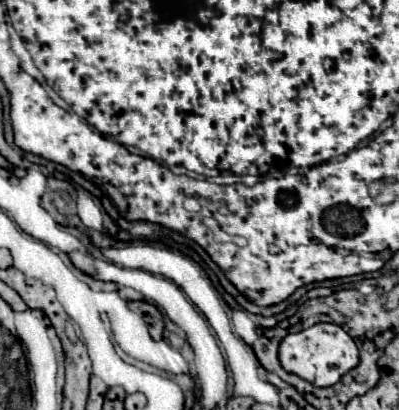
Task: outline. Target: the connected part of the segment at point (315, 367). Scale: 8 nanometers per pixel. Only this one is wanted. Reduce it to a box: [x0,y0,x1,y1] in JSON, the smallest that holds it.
[279,323,359,387]

